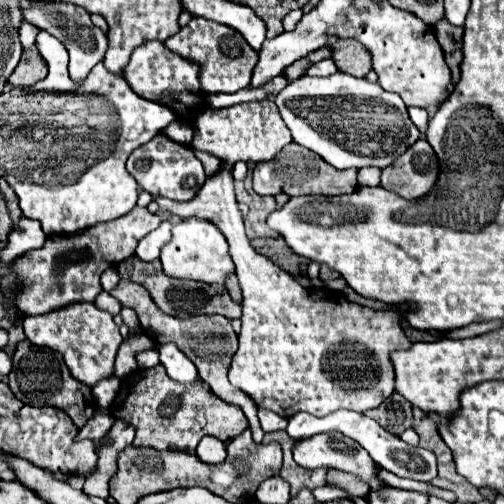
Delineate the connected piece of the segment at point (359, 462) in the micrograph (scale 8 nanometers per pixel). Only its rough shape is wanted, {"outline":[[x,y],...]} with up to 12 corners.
{"outline":[[338,432],[296,442],[302,468],[336,468],[380,492],[380,466]]}

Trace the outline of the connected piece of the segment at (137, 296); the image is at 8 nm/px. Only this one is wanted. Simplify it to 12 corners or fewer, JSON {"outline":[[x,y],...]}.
{"outline":[[120,280],[154,344],[176,344],[212,392],[242,408],[262,442],[258,408],[228,380],[238,336],[224,316],[164,314],[148,290]]}

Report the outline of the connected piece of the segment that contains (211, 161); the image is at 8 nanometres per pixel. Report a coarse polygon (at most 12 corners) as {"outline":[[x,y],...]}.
{"outline":[[194,150],[208,178],[222,170],[222,162],[208,152]]}

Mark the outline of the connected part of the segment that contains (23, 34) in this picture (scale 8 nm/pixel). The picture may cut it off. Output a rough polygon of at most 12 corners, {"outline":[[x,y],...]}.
{"outline":[[26,20],[20,24],[20,42],[24,50],[34,46],[40,32]]}

